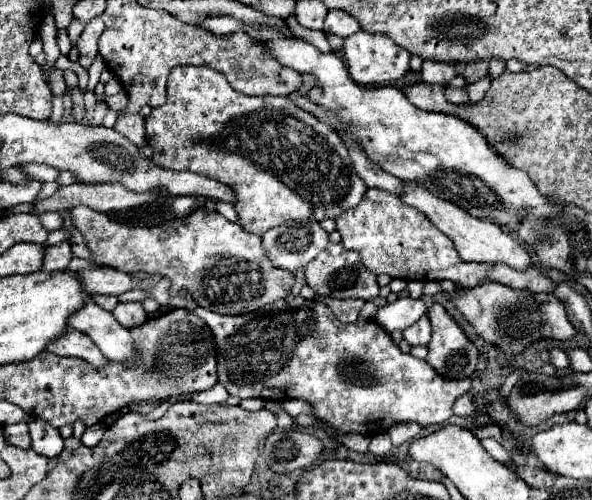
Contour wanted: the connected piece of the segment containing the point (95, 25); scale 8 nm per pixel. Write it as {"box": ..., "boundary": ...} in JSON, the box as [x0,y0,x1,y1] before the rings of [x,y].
{"box":[75,18,105,70],"boundary":[[[93,18],[93,22],[85,22],[85,28],[79,36],[79,40],[75,42],[75,48],[79,50],[79,64],[87,70],[91,66],[91,62],[97,56],[97,38],[103,32],[105,24],[101,18]]]}

